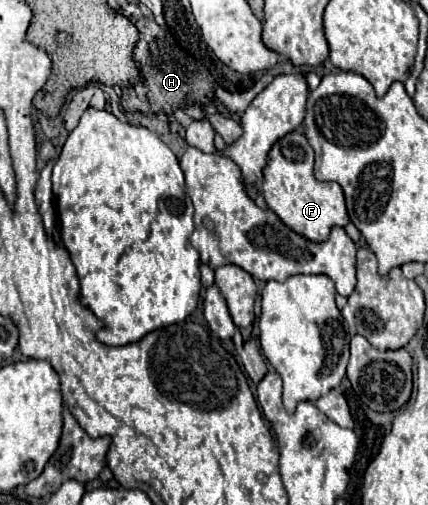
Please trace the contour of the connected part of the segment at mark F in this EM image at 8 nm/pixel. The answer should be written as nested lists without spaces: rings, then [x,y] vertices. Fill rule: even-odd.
[[[289,132],[273,144],[263,170],[261,192],[267,206],[281,218],[281,222],[311,242],[325,242],[333,226],[349,224],[341,186],[337,182],[319,182],[313,176],[313,150],[307,138],[299,132]]]

